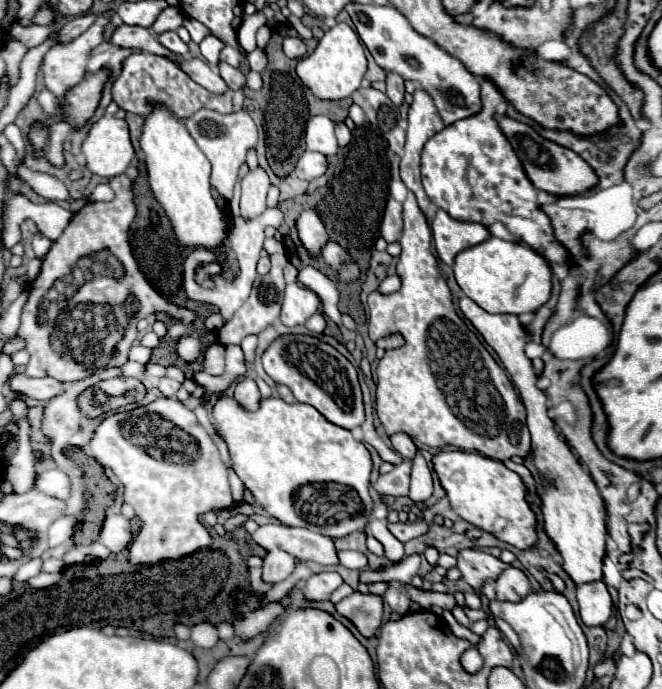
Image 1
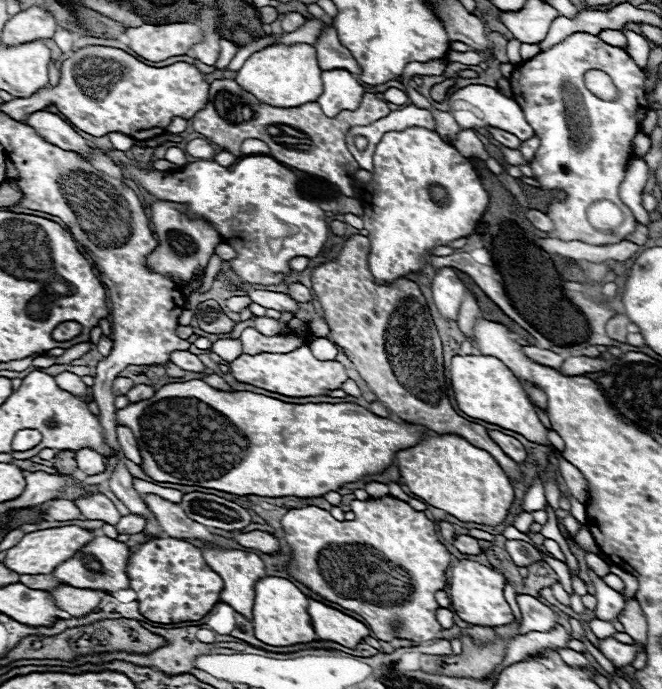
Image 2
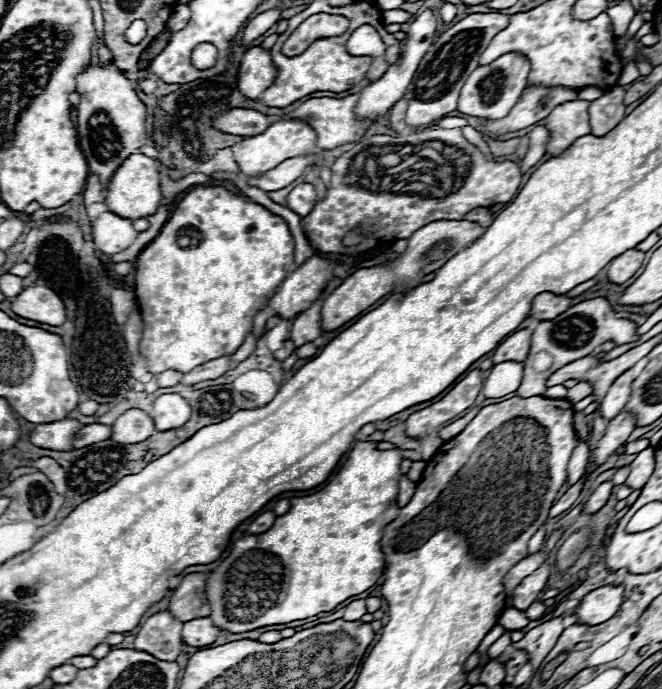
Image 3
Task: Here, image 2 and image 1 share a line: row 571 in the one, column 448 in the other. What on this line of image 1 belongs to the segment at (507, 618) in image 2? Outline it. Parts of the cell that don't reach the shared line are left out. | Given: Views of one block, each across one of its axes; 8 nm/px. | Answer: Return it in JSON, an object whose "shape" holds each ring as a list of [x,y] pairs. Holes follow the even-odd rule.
{"shape":[[[444,450],[434,456],[434,472],[438,474],[452,510],[466,522],[494,534],[520,550],[528,550],[538,542],[538,516],[528,502],[528,488],[524,480],[500,460],[486,458],[476,452]]]}

